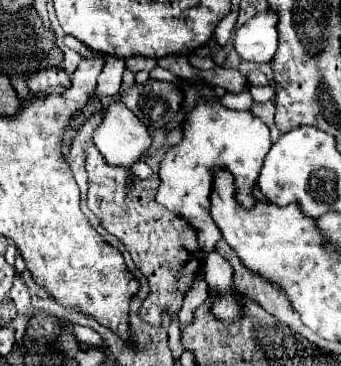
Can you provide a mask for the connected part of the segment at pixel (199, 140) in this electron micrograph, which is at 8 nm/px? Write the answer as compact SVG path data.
M200 97L196 105L186 113L182 123L182 141L166 151L160 161L160 187L156 201L168 211L180 215L194 227L198 235L198 247L202 251L202 263L206 255L214 251L220 241L220 233L210 217L210 193L214 183L214 171L224 168L232 173L236 181L236 197L240 207L250 209L254 205L254 185L262 169L262 161L272 147L270 131L266 123L254 117L250 111L234 111L224 107L218 99Z

